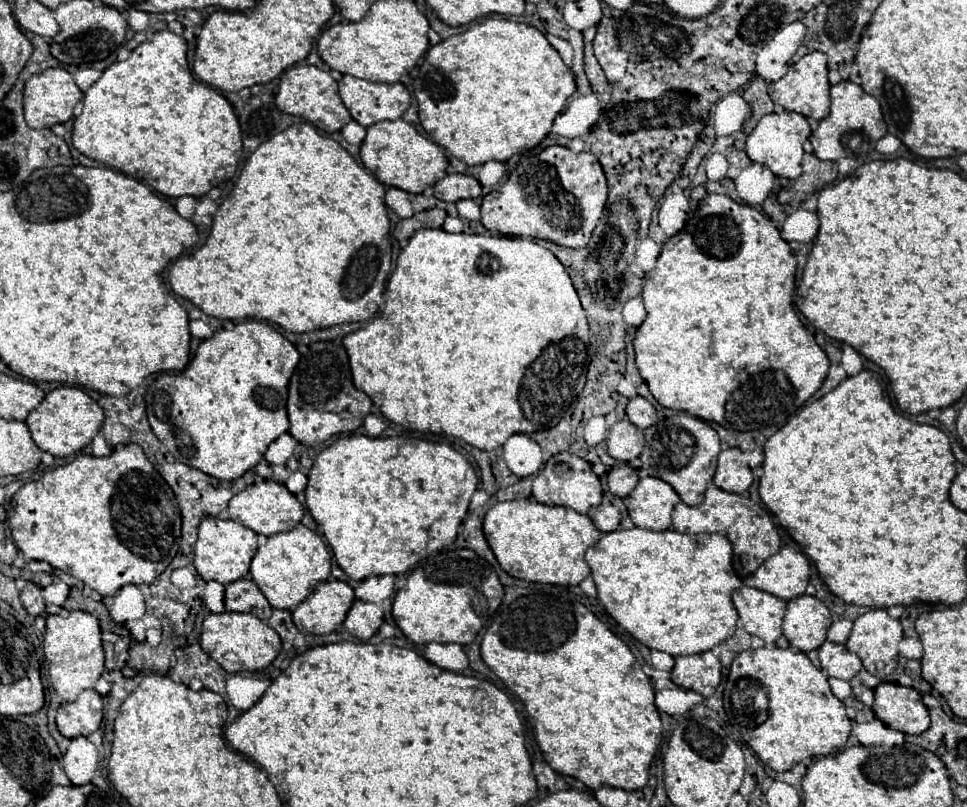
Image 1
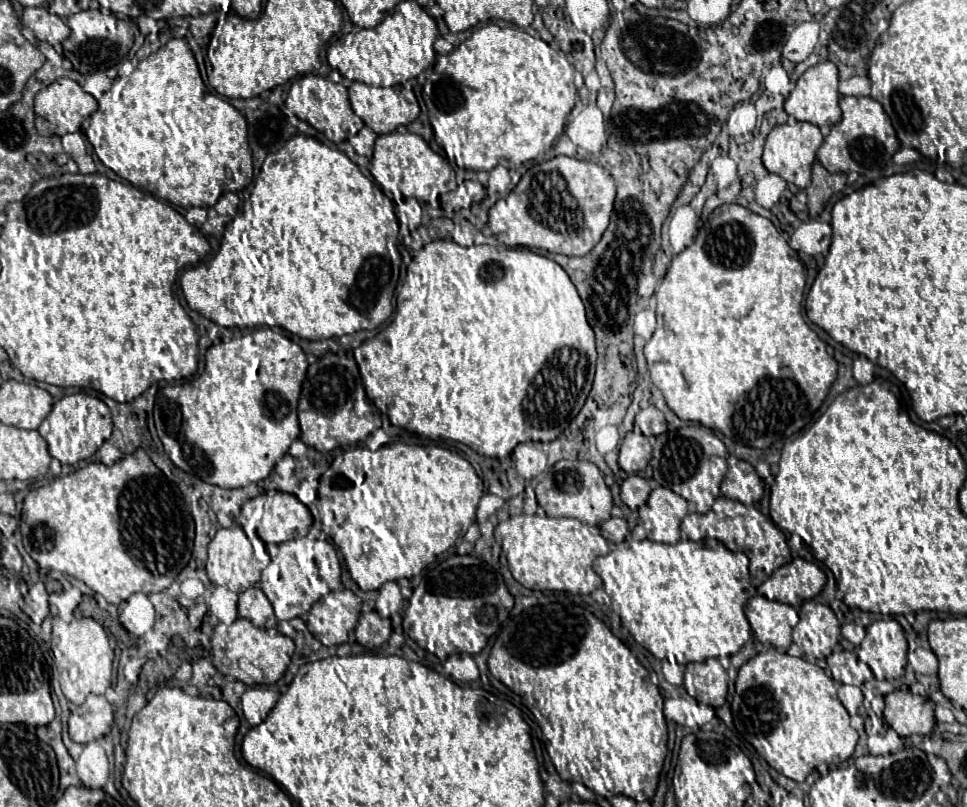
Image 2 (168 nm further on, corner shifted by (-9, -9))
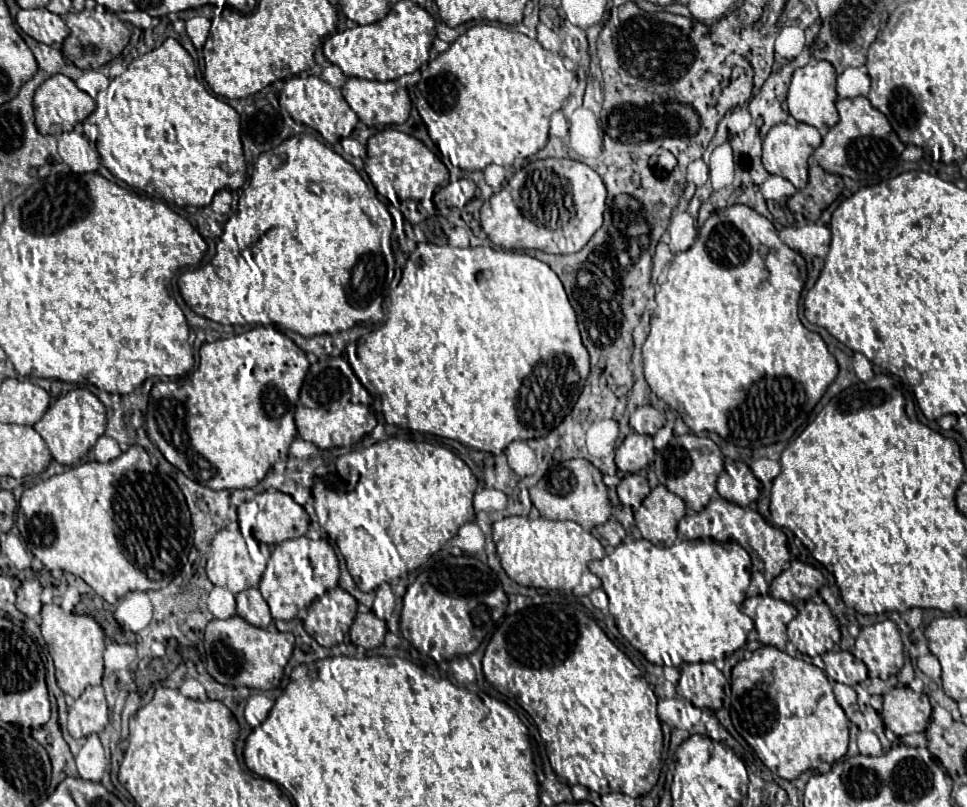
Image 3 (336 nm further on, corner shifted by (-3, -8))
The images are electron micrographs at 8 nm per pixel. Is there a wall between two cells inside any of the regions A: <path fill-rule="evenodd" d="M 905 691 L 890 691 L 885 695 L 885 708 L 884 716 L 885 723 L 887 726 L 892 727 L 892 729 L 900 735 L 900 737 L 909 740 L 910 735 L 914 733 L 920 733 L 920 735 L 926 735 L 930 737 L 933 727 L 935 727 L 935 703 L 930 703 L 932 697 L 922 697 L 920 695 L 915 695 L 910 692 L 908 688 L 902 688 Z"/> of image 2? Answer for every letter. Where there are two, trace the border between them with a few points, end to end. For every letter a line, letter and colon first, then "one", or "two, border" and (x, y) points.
A: one

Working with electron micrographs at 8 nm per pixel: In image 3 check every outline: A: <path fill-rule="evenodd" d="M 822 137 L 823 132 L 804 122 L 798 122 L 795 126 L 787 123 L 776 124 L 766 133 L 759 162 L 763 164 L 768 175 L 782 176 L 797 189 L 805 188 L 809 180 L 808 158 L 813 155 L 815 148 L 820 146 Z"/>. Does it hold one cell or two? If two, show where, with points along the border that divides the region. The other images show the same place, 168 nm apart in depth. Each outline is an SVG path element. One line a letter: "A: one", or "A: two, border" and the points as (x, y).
A: one

